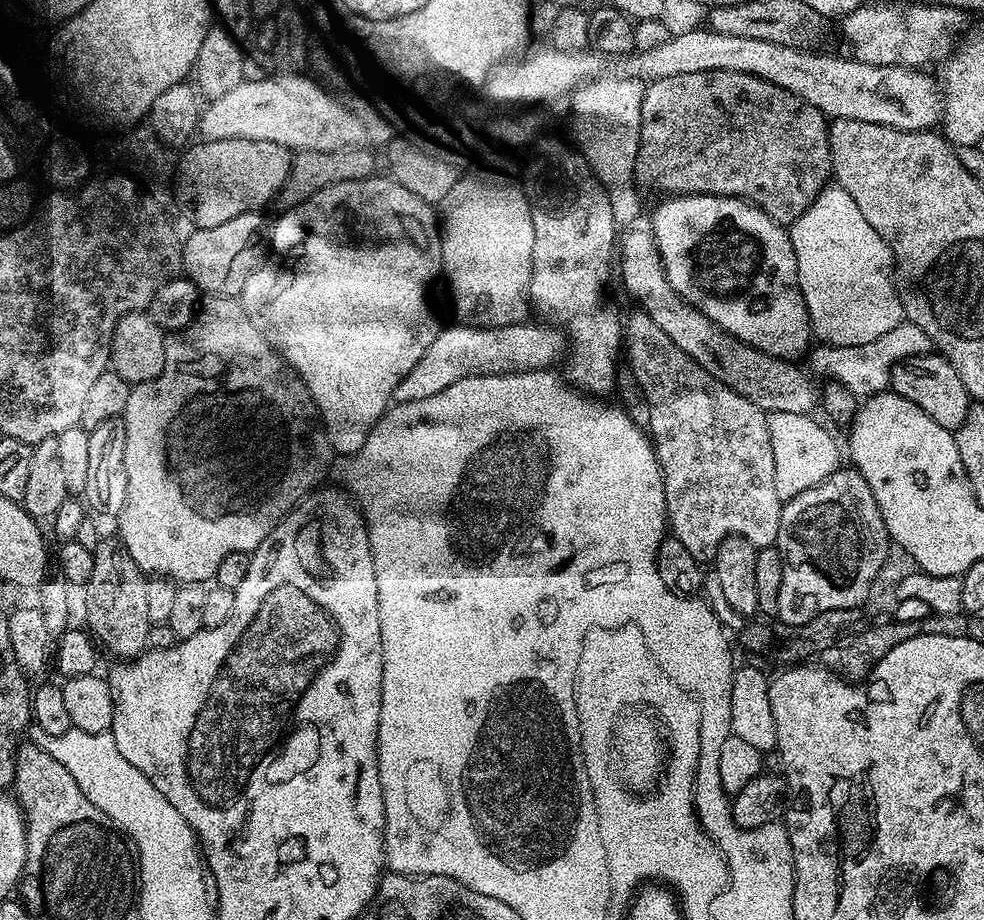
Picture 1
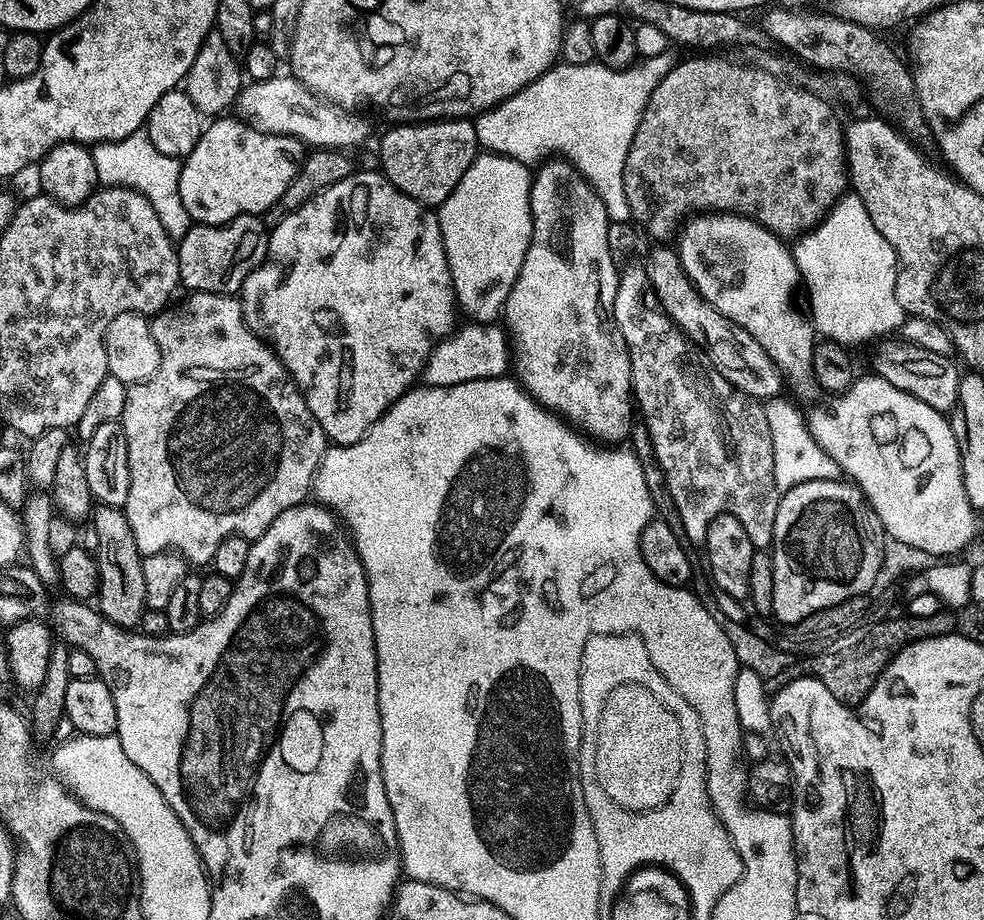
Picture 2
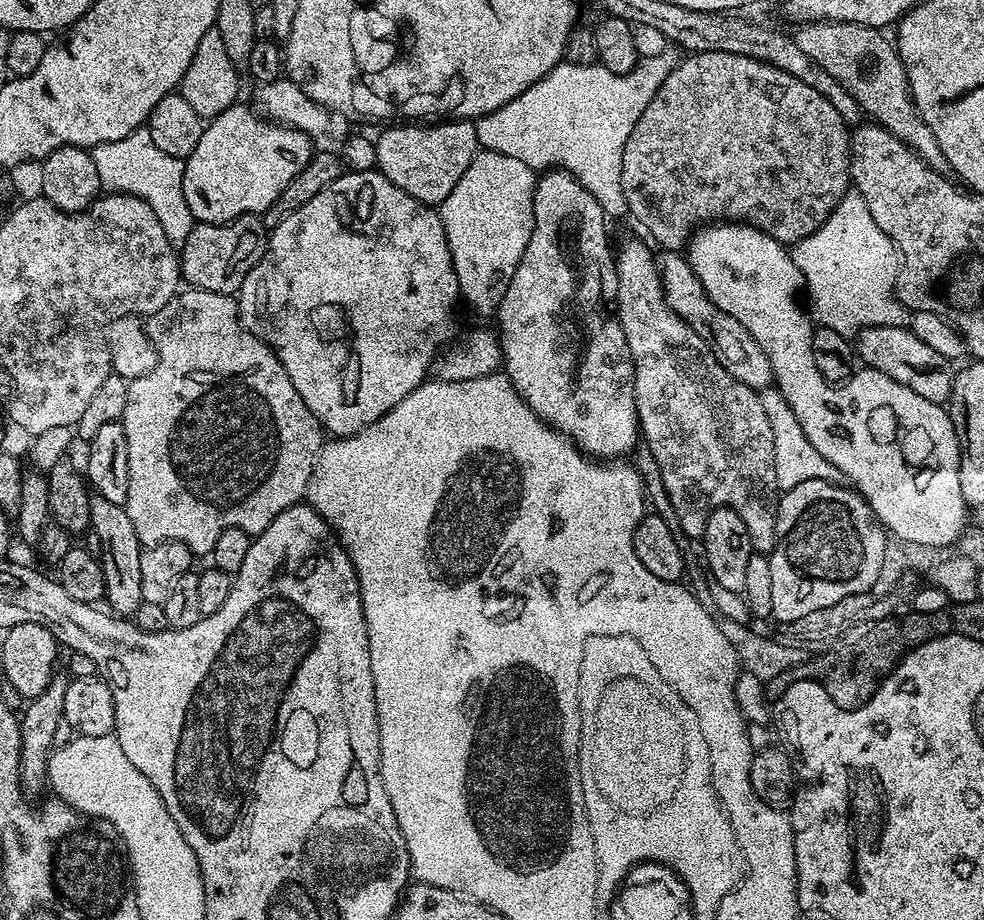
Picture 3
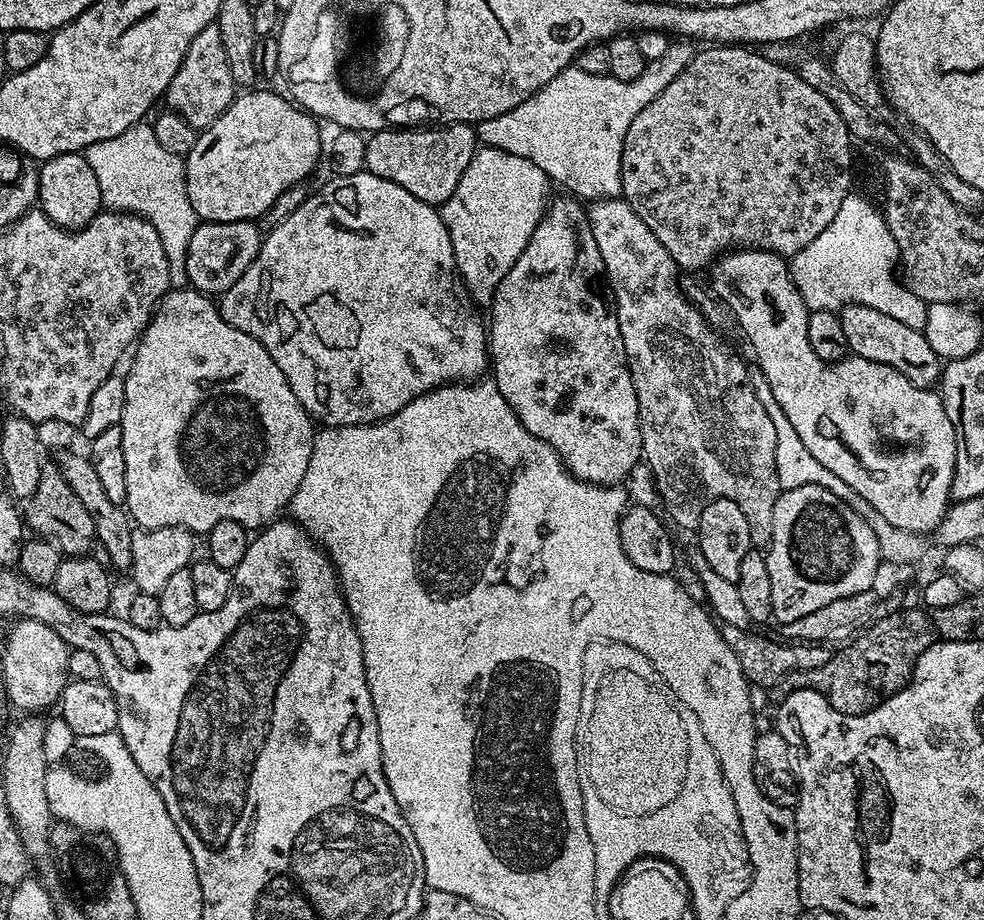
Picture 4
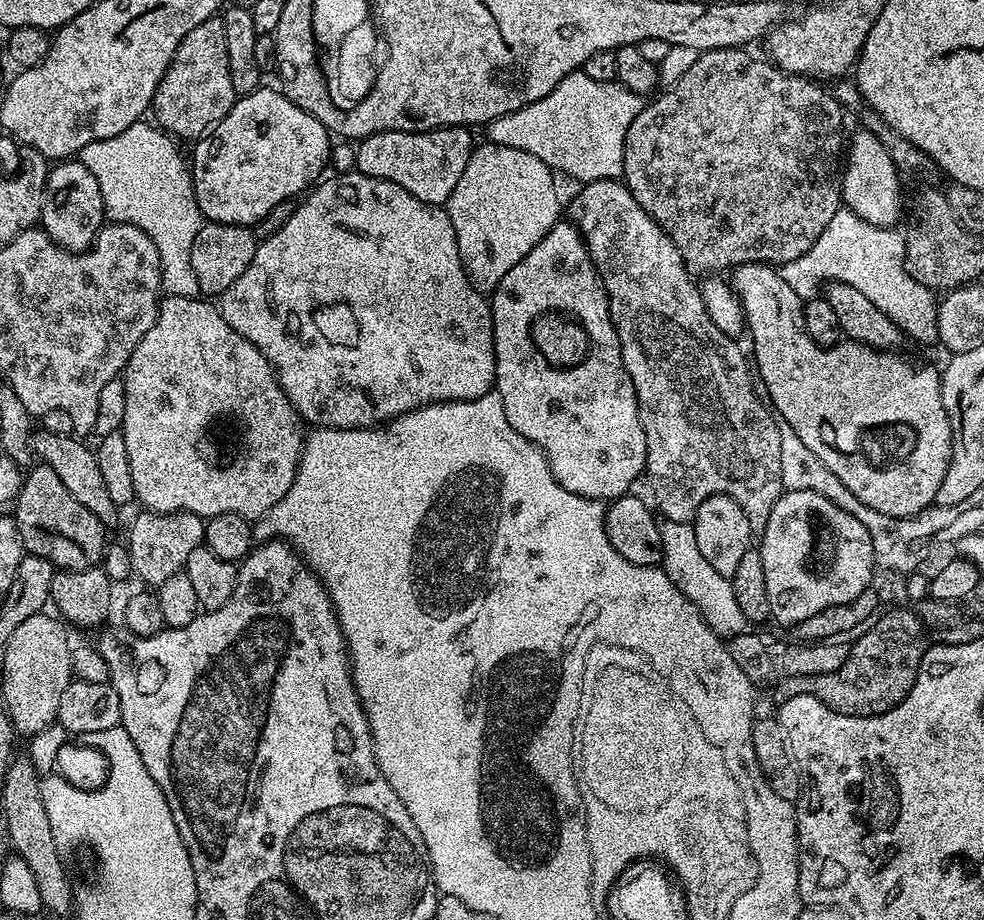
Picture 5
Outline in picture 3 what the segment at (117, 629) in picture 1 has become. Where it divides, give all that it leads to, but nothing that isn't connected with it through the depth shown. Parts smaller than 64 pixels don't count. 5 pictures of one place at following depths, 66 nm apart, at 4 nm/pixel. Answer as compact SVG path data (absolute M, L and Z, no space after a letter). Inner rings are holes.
M93 495L89 499L90 529L98 534L102 544L102 554L99 560L104 567L104 600L107 607L121 618L135 617L138 606L143 598L141 583L142 545L134 530L134 522L130 522L127 507L114 502L106 502L106 498Z

